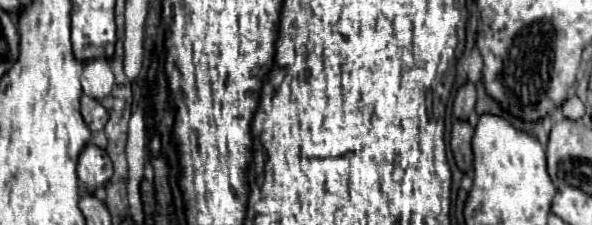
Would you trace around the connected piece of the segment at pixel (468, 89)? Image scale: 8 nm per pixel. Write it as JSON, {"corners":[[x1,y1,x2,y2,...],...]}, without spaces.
{"corners":[[466,83,458,89,458,95,454,99,454,117,460,121,470,121,474,115,476,105,476,89,472,83]]}

